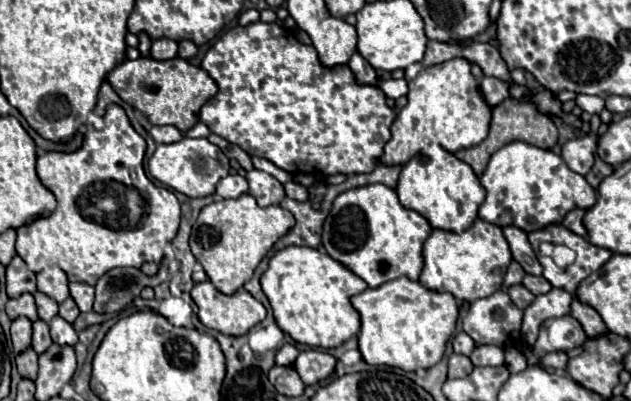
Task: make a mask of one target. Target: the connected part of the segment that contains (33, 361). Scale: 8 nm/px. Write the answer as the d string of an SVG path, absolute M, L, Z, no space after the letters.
M32 348L24 350L24 354L16 356L16 366L18 366L20 376L34 380L36 372L38 372L38 354Z

